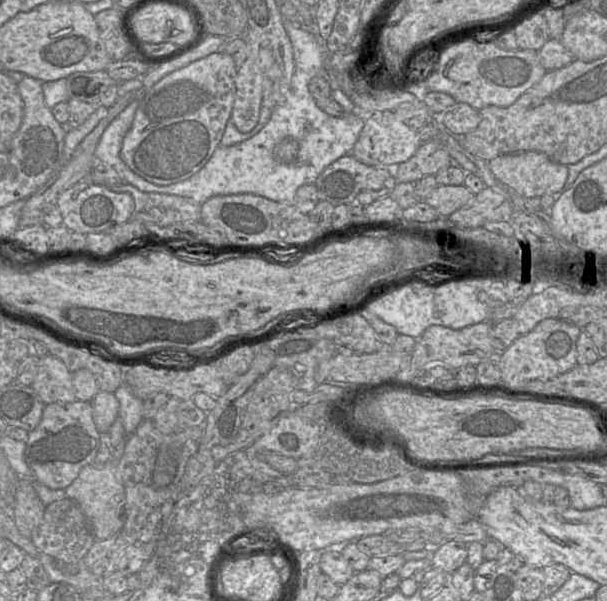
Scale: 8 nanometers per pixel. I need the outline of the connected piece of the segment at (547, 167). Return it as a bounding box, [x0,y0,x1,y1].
[488,151,568,199]

